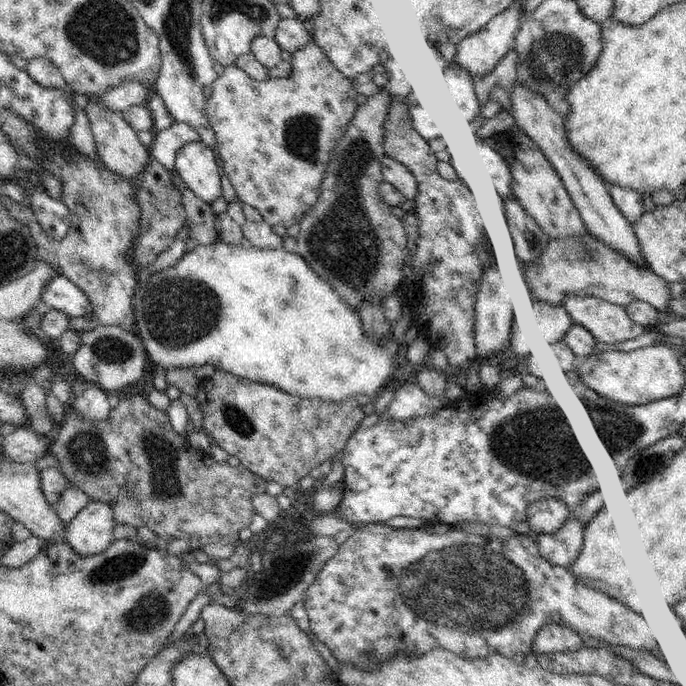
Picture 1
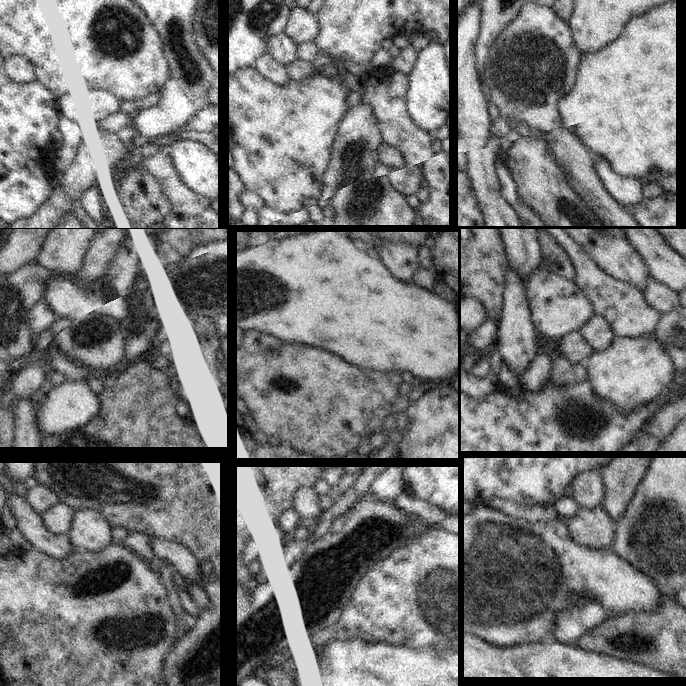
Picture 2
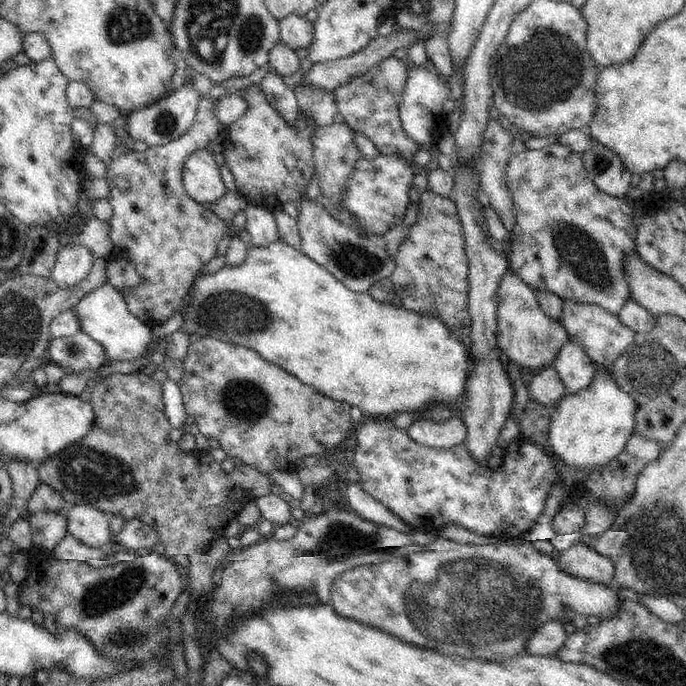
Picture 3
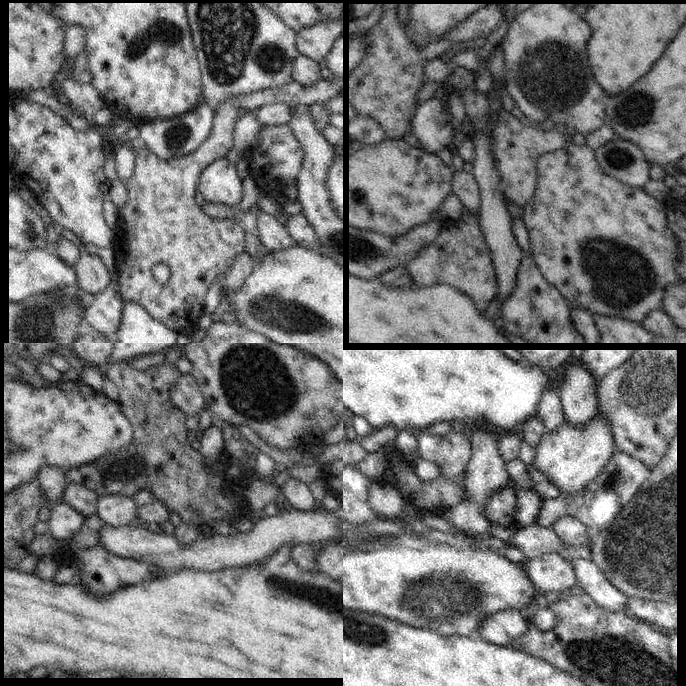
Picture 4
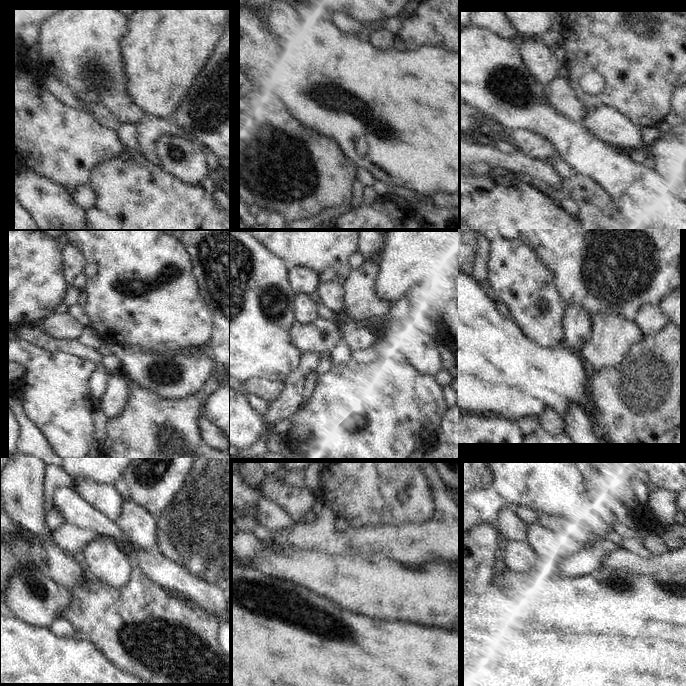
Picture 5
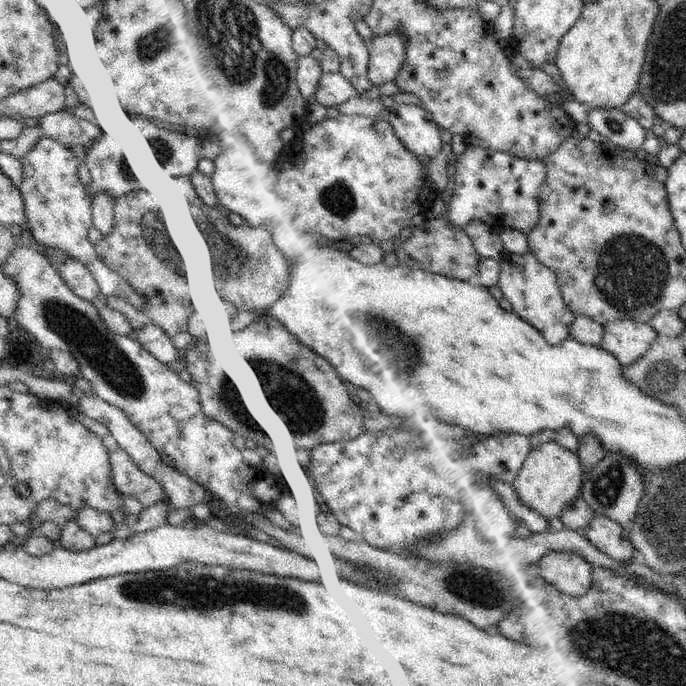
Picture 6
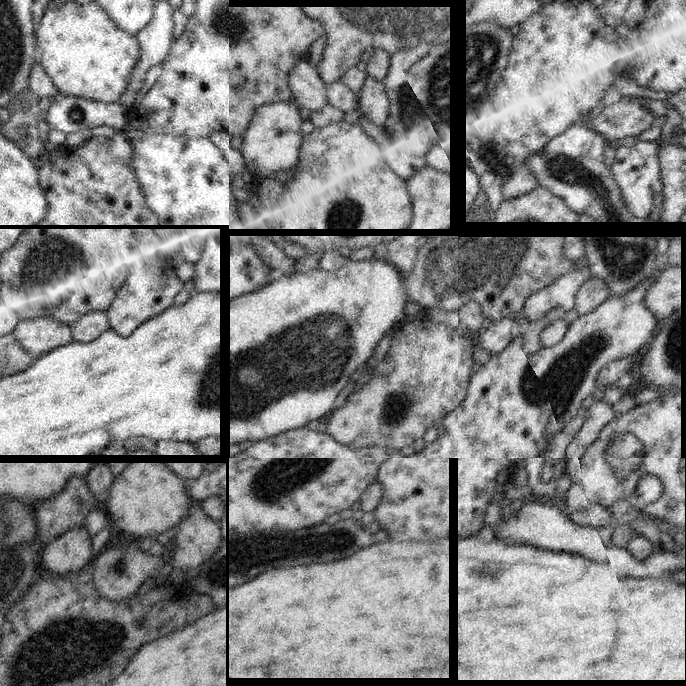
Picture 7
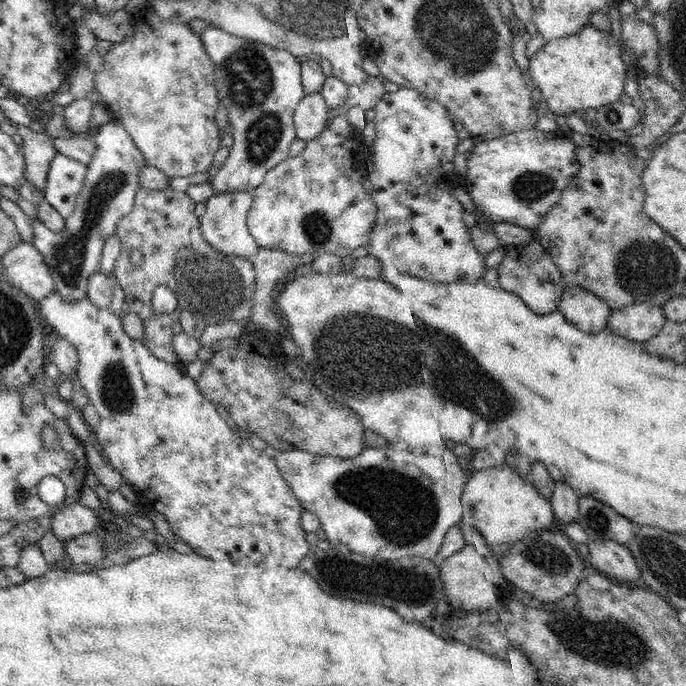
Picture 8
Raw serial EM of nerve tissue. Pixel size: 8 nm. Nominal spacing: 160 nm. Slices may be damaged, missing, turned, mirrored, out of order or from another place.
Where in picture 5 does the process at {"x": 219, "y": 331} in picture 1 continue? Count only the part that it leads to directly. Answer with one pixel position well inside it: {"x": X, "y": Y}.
{"x": 432, "y": 121}

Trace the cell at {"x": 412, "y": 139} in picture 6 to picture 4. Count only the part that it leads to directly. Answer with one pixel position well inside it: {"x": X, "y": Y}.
{"x": 433, "y": 125}

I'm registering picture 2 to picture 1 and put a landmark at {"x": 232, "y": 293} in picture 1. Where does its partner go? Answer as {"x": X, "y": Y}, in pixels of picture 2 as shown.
{"x": 274, "y": 275}

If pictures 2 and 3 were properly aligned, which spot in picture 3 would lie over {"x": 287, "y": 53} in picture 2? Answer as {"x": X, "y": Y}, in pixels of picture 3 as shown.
{"x": 280, "y": 54}

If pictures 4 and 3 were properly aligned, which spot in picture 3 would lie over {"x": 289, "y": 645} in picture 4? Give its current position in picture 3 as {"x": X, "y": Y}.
{"x": 287, "y": 647}

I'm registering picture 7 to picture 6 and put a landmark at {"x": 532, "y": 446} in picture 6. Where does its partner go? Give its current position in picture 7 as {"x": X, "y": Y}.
{"x": 142, "y": 443}

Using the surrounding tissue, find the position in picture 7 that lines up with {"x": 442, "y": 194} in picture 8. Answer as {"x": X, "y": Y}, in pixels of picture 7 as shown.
{"x": 238, "y": 210}

